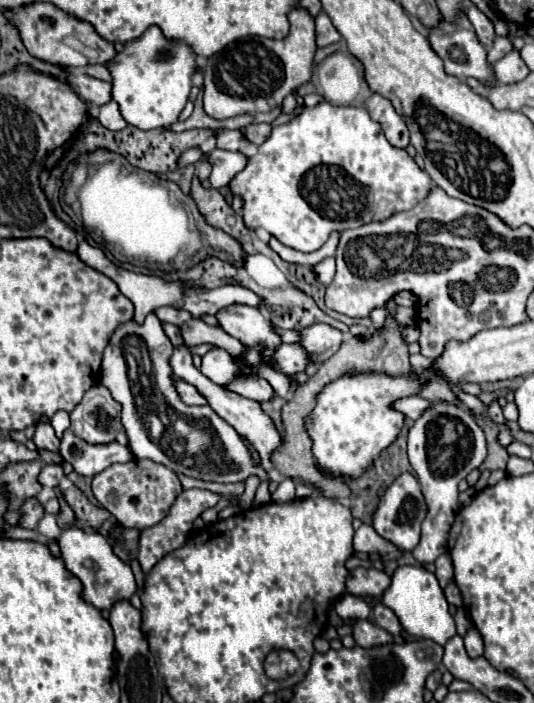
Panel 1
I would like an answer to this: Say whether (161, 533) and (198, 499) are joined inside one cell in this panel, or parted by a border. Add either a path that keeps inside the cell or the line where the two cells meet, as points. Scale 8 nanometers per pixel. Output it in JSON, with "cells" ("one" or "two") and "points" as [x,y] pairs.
{"cells":"one","points":[[180,517]]}

